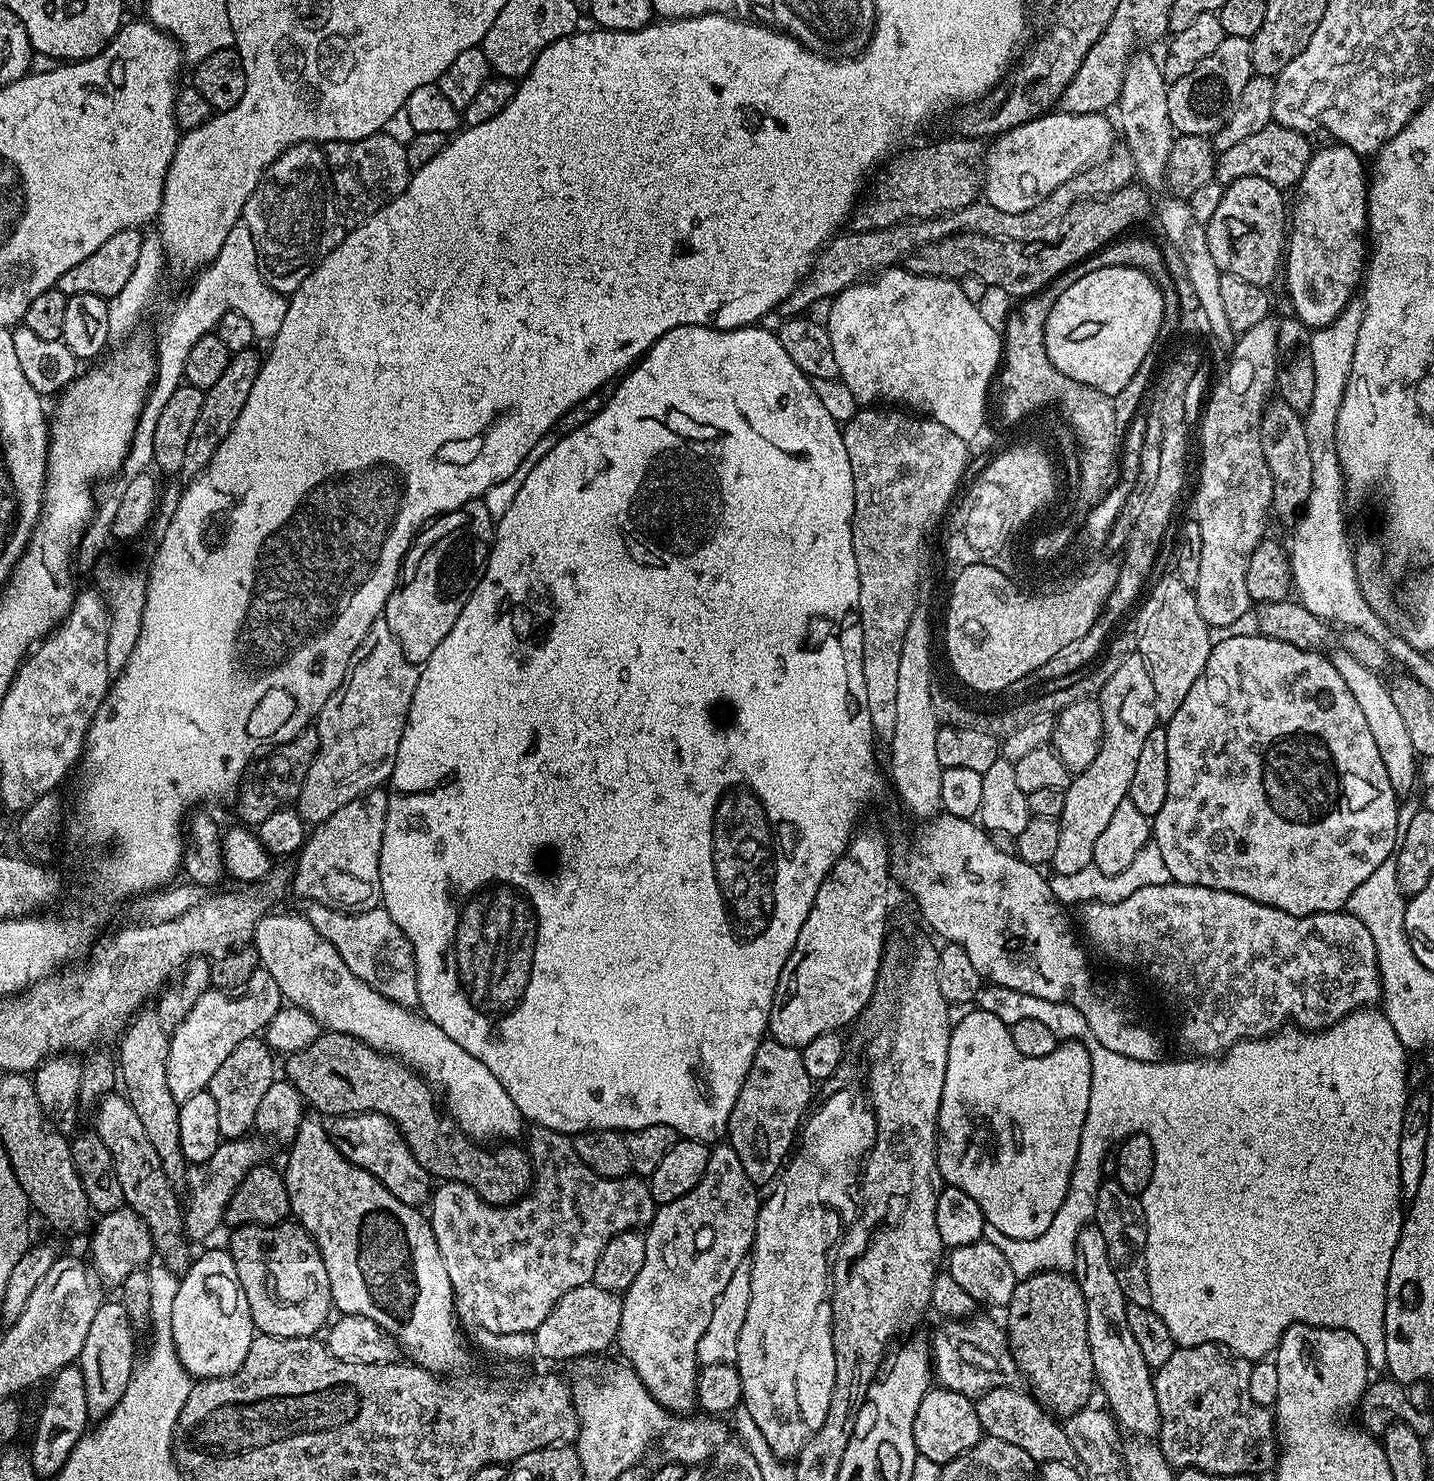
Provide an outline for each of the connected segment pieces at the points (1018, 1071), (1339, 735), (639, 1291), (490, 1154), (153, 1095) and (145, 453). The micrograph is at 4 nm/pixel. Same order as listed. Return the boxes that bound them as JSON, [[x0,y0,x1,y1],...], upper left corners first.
[[936,1008,1090,1239],[1151,634,1402,916],[616,1142,762,1414],[282,1031,534,1206],[118,1010,189,1190],[122,226,288,474]]

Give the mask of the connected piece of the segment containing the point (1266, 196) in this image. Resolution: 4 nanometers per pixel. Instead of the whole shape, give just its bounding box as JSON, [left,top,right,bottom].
[1208,178,1286,289]

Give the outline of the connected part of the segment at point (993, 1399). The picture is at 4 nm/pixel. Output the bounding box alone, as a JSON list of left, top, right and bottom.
[975,1387,1076,1465]

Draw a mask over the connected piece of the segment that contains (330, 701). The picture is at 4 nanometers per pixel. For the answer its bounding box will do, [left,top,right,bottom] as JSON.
[294,618,419,825]

